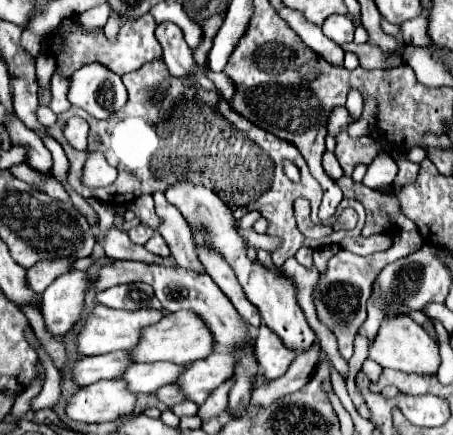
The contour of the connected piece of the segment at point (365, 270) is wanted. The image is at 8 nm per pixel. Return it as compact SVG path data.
M397 231L393 237L393 246L385 252L377 252L371 256L355 256L347 250L339 250L327 264L327 270L321 274L319 282L313 288L313 302L317 310L317 318L321 324L325 324L337 338L337 348L345 360L351 360L353 356L353 340L359 332L361 324L365 322L365 302L371 294L371 284L375 276L391 262L409 256L423 244L421 235L415 232Z

